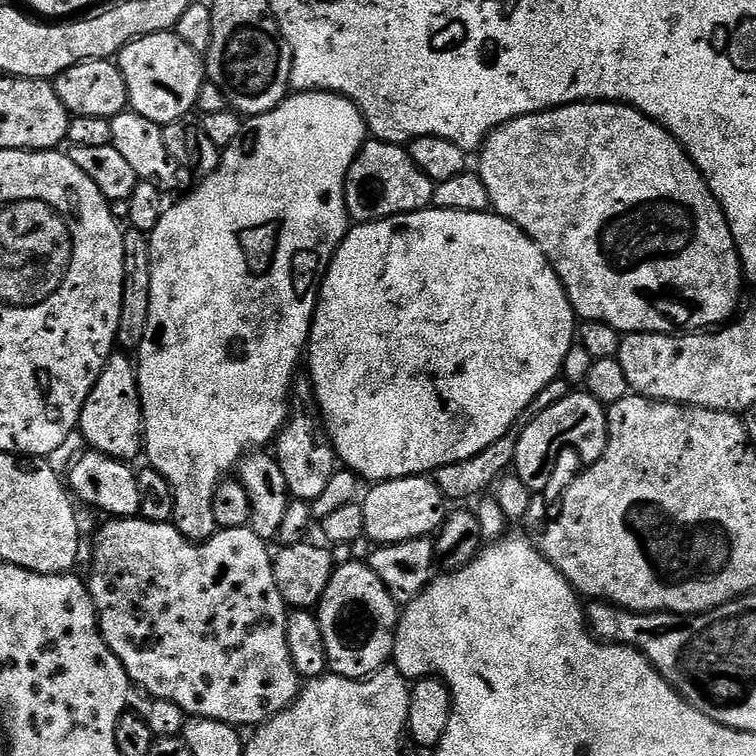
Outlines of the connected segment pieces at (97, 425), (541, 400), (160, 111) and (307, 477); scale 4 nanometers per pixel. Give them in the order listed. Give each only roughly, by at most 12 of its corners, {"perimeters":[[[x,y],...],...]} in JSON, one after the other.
{"perimeters":[[[114,354],[82,406],[87,447],[132,462],[144,451],[136,364]],[[557,378],[498,442],[432,479],[449,500],[487,493],[513,465],[532,417],[571,393]],[[175,31],[132,40],[118,63],[131,111],[161,126],[191,117],[201,53]],[[311,375],[293,383],[274,455],[292,500],[316,500],[338,471]]]}

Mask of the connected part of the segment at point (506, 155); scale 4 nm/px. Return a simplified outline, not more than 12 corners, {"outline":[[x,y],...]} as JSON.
{"outline":[[623,102],[479,149],[496,215],[581,321],[696,334],[741,307],[720,203]]}

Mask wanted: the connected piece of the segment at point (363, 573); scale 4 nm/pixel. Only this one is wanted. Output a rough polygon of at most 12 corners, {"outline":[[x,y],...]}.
{"outline":[[354,559],[318,615],[331,675],[367,680],[391,661],[402,612]]}

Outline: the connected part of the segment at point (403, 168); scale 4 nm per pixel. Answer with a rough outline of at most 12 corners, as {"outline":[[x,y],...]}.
{"outline":[[372,138],[348,171],[348,215],[421,212],[434,182],[407,147]]}

